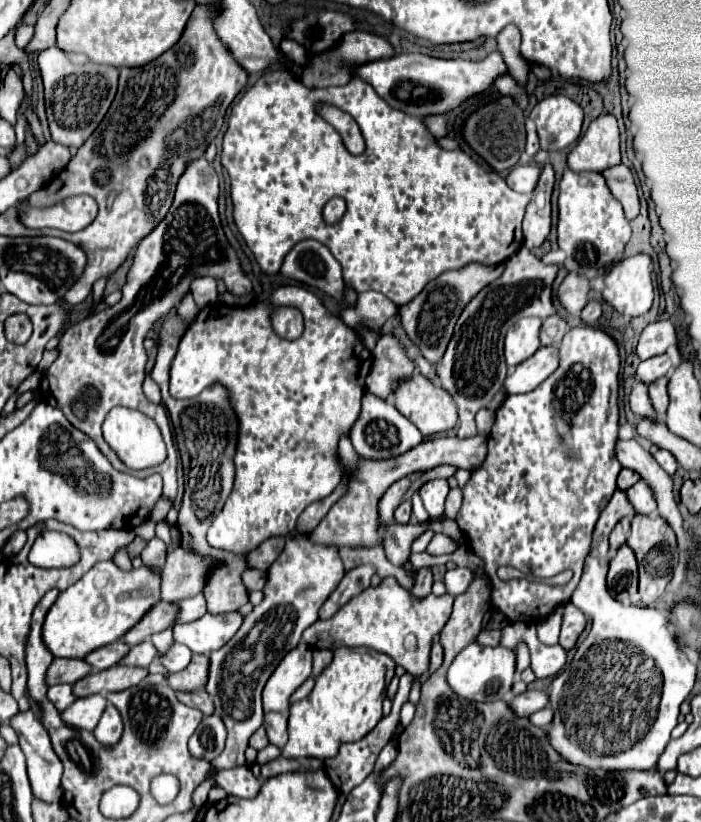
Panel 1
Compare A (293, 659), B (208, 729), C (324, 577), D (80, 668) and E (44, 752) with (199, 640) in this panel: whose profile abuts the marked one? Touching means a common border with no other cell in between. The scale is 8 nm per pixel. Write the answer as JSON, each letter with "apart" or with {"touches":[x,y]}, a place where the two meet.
{"A":"apart","B":"apart","C":{"touches":[229,639]},"D":"apart","E":"apart"}

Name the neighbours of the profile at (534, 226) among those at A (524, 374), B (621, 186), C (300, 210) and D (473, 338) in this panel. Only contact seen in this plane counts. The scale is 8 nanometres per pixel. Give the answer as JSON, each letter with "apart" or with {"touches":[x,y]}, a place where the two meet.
{"A":"apart","B":"apart","C":{"touches":[523,219]},"D":{"touches":[528,248]}}

